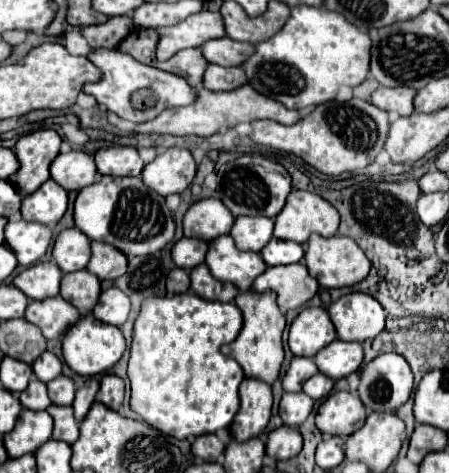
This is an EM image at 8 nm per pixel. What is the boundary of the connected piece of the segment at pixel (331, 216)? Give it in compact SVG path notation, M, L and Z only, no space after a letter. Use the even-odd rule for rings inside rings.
M294 190L288 196L284 212L276 216L274 236L280 240L292 240L304 244L310 234L320 234L324 238L338 232L340 216L332 204L312 192Z

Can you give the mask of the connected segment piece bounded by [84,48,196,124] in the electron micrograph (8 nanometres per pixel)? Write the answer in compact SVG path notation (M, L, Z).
M96 48L88 54L88 60L102 72L102 78L98 82L84 84L84 92L92 94L98 100L98 104L104 106L106 110L110 110L110 112L118 114L120 118L130 120L134 124L152 120L166 108L186 106L186 104L194 102L194 98L196 98L194 90L180 76L146 66L146 64L134 60L132 56L118 52L116 48L114 50Z

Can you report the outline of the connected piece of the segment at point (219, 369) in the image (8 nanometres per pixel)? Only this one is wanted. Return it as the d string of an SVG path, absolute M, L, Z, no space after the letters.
M194 292L144 300L142 310L134 322L134 338L128 360L128 378L132 386L130 408L150 426L179 440L228 428L240 406L238 386L244 380L244 372L234 358L220 352L220 346L232 342L238 336L240 328L242 312L234 302L210 302L196 296Z

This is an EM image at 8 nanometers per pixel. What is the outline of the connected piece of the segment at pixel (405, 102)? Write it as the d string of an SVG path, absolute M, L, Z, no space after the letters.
M380 86L372 92L370 96L370 102L380 108L380 110L386 110L386 112L396 112L400 116L408 116L412 114L414 106L412 106L412 100L414 100L414 94L416 90L408 88L408 86L396 86L396 88L386 88L386 86Z

